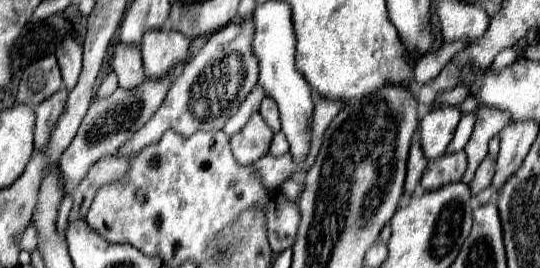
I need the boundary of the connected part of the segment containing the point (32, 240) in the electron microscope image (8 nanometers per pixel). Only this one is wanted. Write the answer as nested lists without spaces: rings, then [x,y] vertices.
[[[30,220],[30,224],[24,230],[25,238],[23,242],[22,236],[20,236],[20,250],[34,251],[38,249],[38,233],[36,232],[36,228],[34,228],[34,232],[28,232],[28,227],[34,227],[32,220]]]

